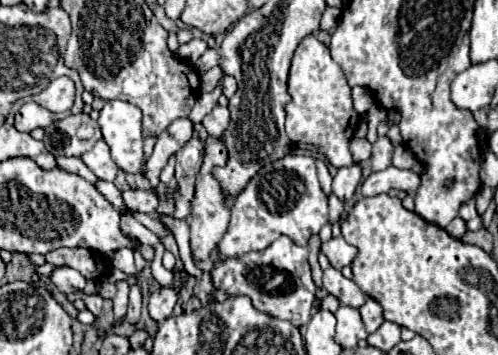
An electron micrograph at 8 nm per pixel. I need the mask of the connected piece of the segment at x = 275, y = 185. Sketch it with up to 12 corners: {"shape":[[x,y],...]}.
{"shape":[[284,156],[232,206],[218,260],[306,246],[328,222],[316,158]]}

